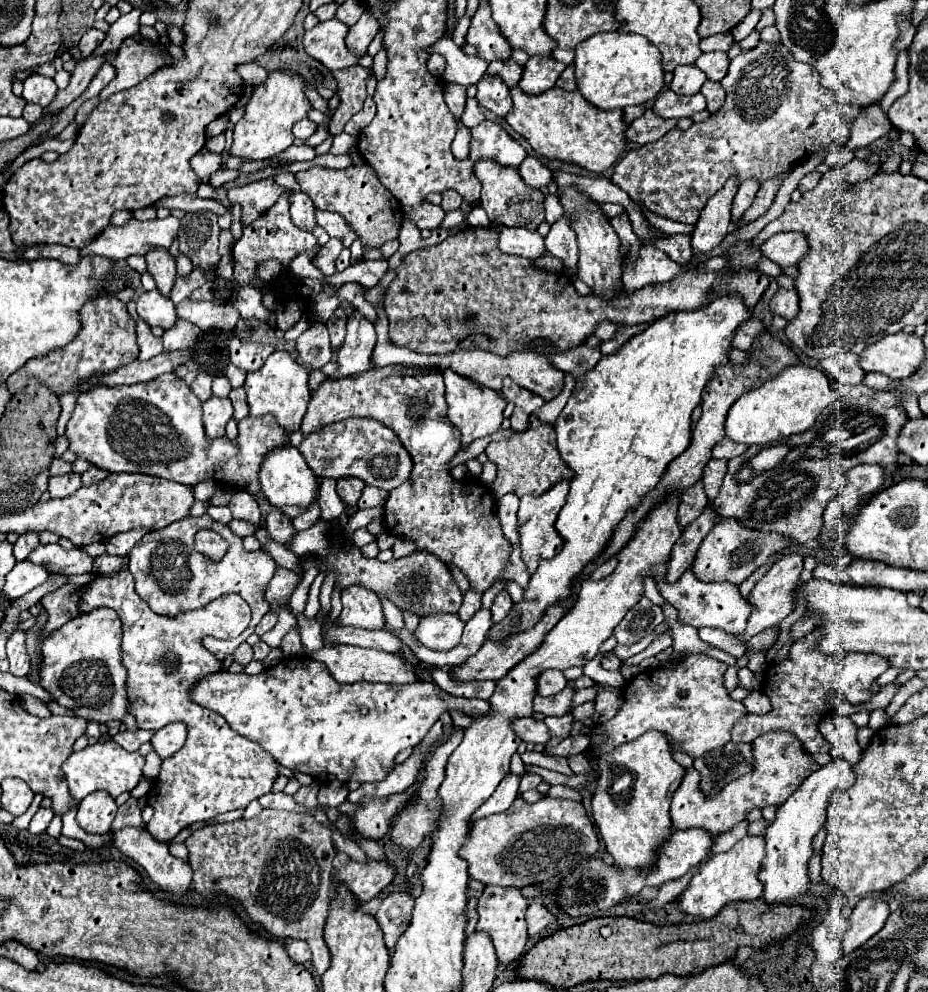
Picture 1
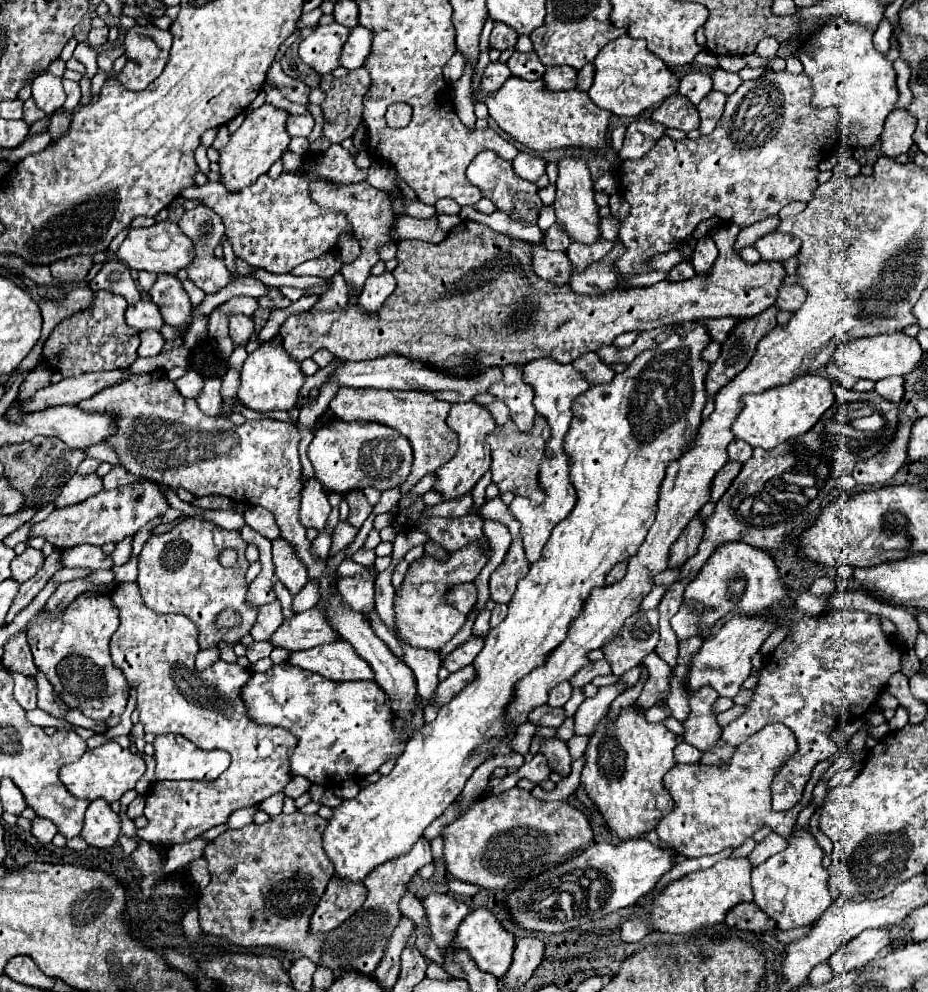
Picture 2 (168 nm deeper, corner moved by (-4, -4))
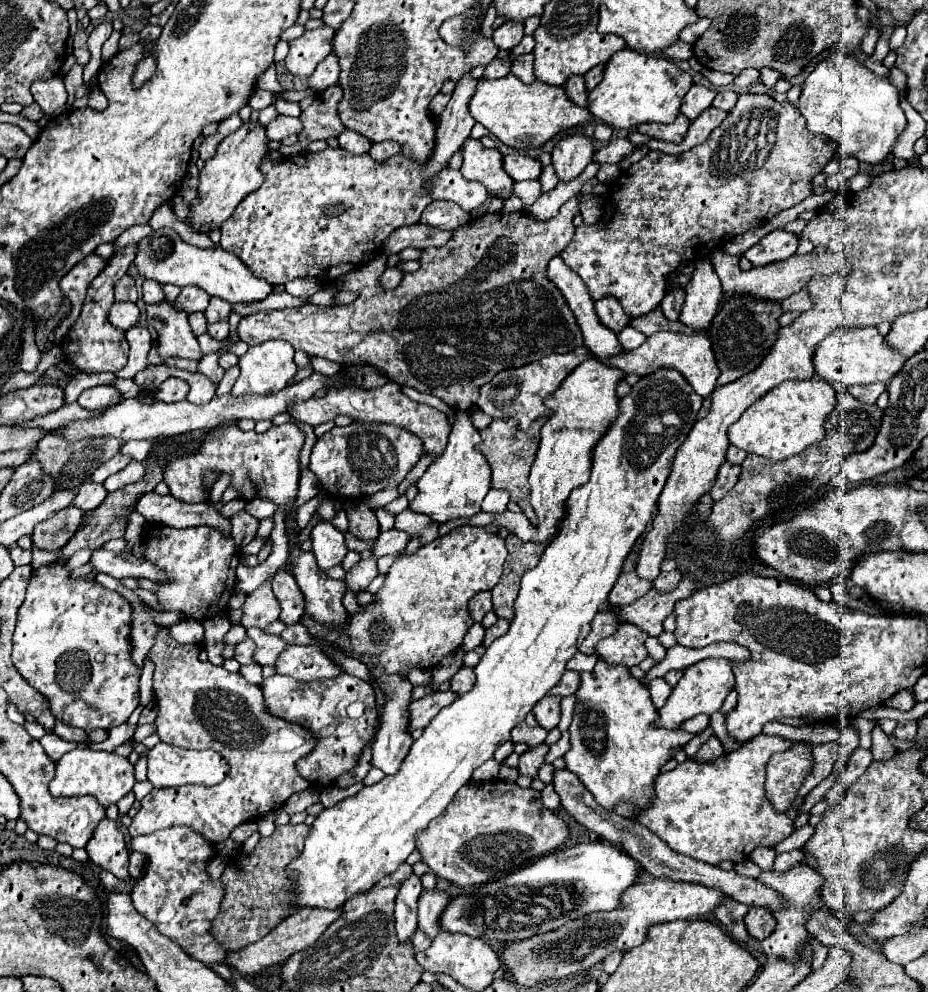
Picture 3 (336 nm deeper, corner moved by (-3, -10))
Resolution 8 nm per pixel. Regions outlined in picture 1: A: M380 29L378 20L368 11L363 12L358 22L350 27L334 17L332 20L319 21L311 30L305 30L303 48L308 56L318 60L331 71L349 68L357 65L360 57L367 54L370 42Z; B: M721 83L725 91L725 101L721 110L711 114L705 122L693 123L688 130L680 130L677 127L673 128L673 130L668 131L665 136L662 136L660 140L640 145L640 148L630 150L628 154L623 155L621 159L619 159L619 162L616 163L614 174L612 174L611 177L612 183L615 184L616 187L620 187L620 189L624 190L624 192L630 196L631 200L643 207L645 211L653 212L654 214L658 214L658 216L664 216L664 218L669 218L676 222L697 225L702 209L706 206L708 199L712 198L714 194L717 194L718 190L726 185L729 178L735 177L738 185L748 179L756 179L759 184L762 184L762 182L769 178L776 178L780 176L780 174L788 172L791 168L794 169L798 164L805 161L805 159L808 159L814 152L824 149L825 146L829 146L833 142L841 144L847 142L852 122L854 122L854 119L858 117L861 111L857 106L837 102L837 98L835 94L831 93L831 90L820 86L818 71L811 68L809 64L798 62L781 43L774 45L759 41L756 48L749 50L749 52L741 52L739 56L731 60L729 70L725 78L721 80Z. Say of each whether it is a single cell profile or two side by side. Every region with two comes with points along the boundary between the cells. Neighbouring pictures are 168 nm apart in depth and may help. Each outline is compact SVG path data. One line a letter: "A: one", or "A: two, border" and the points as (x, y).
A: two, border (349, 27), (344, 39), (345, 45), (359, 57)
B: one

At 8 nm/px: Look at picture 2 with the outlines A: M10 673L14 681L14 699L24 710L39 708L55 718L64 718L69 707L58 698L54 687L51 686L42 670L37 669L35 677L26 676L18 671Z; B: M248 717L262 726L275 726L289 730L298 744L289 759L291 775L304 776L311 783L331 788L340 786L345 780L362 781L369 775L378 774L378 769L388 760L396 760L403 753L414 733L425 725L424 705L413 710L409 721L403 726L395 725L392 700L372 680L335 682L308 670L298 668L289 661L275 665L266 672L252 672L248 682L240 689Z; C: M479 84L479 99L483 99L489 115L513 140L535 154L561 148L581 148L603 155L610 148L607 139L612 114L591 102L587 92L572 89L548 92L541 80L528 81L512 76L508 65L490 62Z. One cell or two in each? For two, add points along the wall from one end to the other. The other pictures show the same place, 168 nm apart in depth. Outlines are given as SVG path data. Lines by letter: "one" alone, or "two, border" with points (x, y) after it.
A: two, border (35, 677), (36, 692), (37, 707)
B: one
C: two, border (512, 76), (496, 92), (483, 99)

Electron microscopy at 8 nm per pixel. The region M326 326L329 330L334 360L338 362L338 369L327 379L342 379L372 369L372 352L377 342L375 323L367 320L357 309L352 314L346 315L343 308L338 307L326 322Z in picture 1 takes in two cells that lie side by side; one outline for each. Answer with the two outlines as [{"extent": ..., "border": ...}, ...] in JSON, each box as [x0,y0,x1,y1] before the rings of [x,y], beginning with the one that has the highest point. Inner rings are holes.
[{"extent":[326,308,347,353],"border":[[[337,308],[331,318],[326,322],[327,330],[329,330],[329,338],[331,349],[333,353],[337,353],[337,349],[344,343],[347,331],[347,318],[346,312],[343,308]]]},{"extent":[327,309,376,379],"border":[[[355,309],[347,318],[344,343],[334,354],[338,369],[327,379],[342,379],[372,369],[372,352],[376,342],[375,323]]]}]

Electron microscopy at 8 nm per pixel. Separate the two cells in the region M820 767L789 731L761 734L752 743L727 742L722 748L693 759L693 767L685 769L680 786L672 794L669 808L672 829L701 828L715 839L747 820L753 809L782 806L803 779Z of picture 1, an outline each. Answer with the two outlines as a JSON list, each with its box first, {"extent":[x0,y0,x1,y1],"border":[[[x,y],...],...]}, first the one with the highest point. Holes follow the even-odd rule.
[{"extent":[669,730,820,839],"border":[[[776,730],[766,734],[761,734],[757,739],[754,739],[751,743],[752,755],[753,755],[753,769],[746,775],[738,778],[737,780],[731,780],[731,782],[726,783],[721,790],[707,797],[703,794],[702,789],[699,786],[701,781],[701,775],[698,770],[694,767],[685,769],[685,774],[683,774],[682,782],[678,789],[672,794],[671,805],[669,808],[670,820],[672,823],[673,830],[686,830],[690,828],[701,828],[701,830],[706,830],[708,834],[711,834],[712,839],[715,839],[730,830],[730,828],[747,820],[747,814],[753,809],[764,809],[766,806],[782,806],[783,802],[786,802],[794,791],[798,790],[799,786],[802,785],[803,779],[808,778],[810,774],[814,771],[820,769],[820,765],[816,763],[816,760],[811,756],[810,753],[803,750],[802,743],[794,737],[789,731]]]},{"extent":[693,742,752,795],"border":[[[727,742],[722,748],[709,750],[693,759],[693,767],[701,775],[699,786],[703,794],[716,795],[726,783],[752,771],[751,743]]]}]

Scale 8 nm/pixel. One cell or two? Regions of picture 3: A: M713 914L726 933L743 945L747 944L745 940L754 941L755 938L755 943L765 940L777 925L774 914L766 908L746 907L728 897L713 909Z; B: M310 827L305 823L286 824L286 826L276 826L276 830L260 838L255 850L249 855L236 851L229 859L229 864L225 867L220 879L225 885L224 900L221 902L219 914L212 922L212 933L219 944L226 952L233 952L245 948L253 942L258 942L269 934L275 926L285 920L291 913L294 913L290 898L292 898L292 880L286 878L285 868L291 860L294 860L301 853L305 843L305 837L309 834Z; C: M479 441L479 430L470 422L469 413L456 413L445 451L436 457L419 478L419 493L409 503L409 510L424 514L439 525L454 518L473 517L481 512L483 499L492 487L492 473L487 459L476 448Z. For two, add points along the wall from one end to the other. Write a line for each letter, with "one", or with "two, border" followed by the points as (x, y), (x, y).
A: two, border (749, 907), (745, 912), (743, 923), (751, 939)
B: one
C: one

